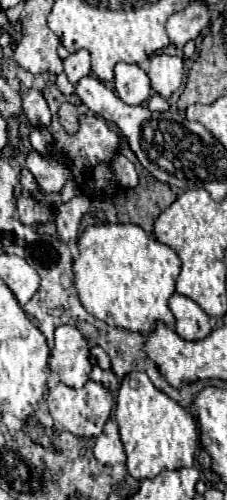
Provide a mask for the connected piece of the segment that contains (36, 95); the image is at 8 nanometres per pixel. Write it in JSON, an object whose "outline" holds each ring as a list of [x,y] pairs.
{"outline":[[[31,88],[31,90],[25,90],[21,98],[23,98],[23,112],[29,118],[29,122],[33,126],[47,126],[51,114],[49,114],[49,106],[47,106],[43,94],[39,90]]]}

